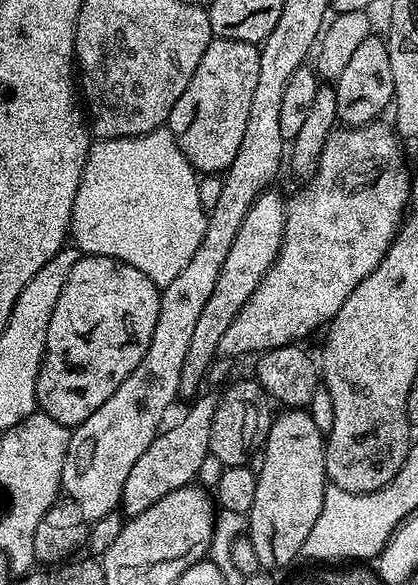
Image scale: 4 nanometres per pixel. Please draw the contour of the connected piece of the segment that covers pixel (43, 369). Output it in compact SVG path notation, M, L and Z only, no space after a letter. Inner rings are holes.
M81 255L74 270L68 272L66 282L62 286L62 294L58 294L58 302L50 314L44 343L44 360L40 364L40 373L36 379L36 402L39 411L46 413L60 424L69 426L81 424L86 418L90 418L90 414L94 414L94 410L98 410L98 406L102 406L102 402L106 402L106 398L110 398L110 394L114 394L114 390L118 390L118 386L122 386L122 382L126 382L126 378L135 370L138 362L142 362L142 358L150 346L150 338L154 338L154 326L158 326L160 294L161 289L157 288L154 282L150 282L150 278L146 274L142 274L142 270L138 270L126 262L105 256Z

